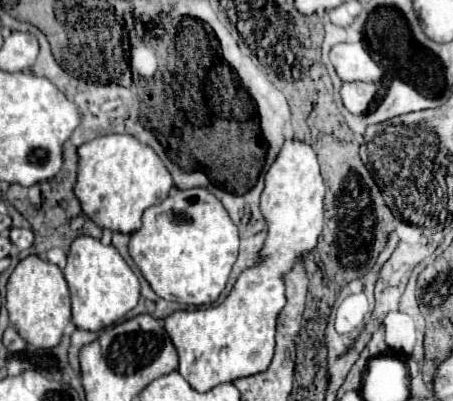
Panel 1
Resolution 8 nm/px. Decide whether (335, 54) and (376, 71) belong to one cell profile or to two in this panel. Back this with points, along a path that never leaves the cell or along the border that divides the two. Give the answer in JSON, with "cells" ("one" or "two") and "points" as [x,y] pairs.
{"cells":"one","points":[[356,61]]}

